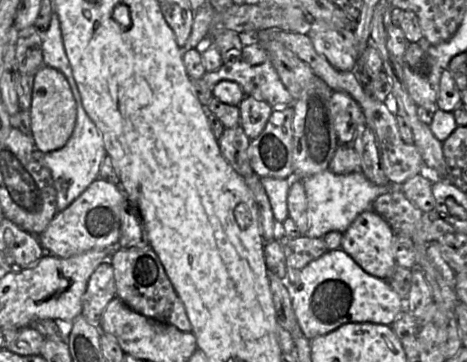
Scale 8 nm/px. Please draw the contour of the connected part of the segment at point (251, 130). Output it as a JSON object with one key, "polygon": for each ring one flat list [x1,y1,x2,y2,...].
{"polygon":[[245,96,239,104,240,126,247,137,255,139,265,128,274,110,267,102,252,96]]}

